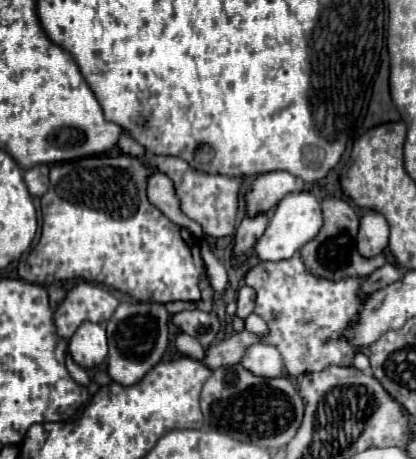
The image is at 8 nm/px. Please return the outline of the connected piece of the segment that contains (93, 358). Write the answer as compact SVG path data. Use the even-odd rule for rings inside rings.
M84 321L76 333L70 337L68 352L72 355L74 363L82 369L92 369L104 361L108 355L108 343L106 343L106 331L98 323Z

